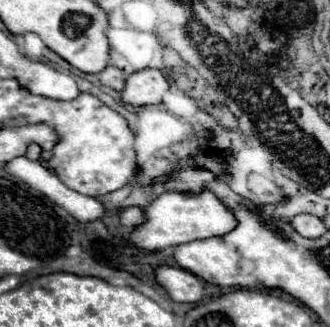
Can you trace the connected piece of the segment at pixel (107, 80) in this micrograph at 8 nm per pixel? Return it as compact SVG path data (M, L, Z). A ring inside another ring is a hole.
M113 66L105 68L105 70L99 74L99 80L101 80L101 84L105 84L105 86L109 86L109 88L117 90L117 92L121 92L121 90L123 90L121 86L117 88L117 68L113 68Z

